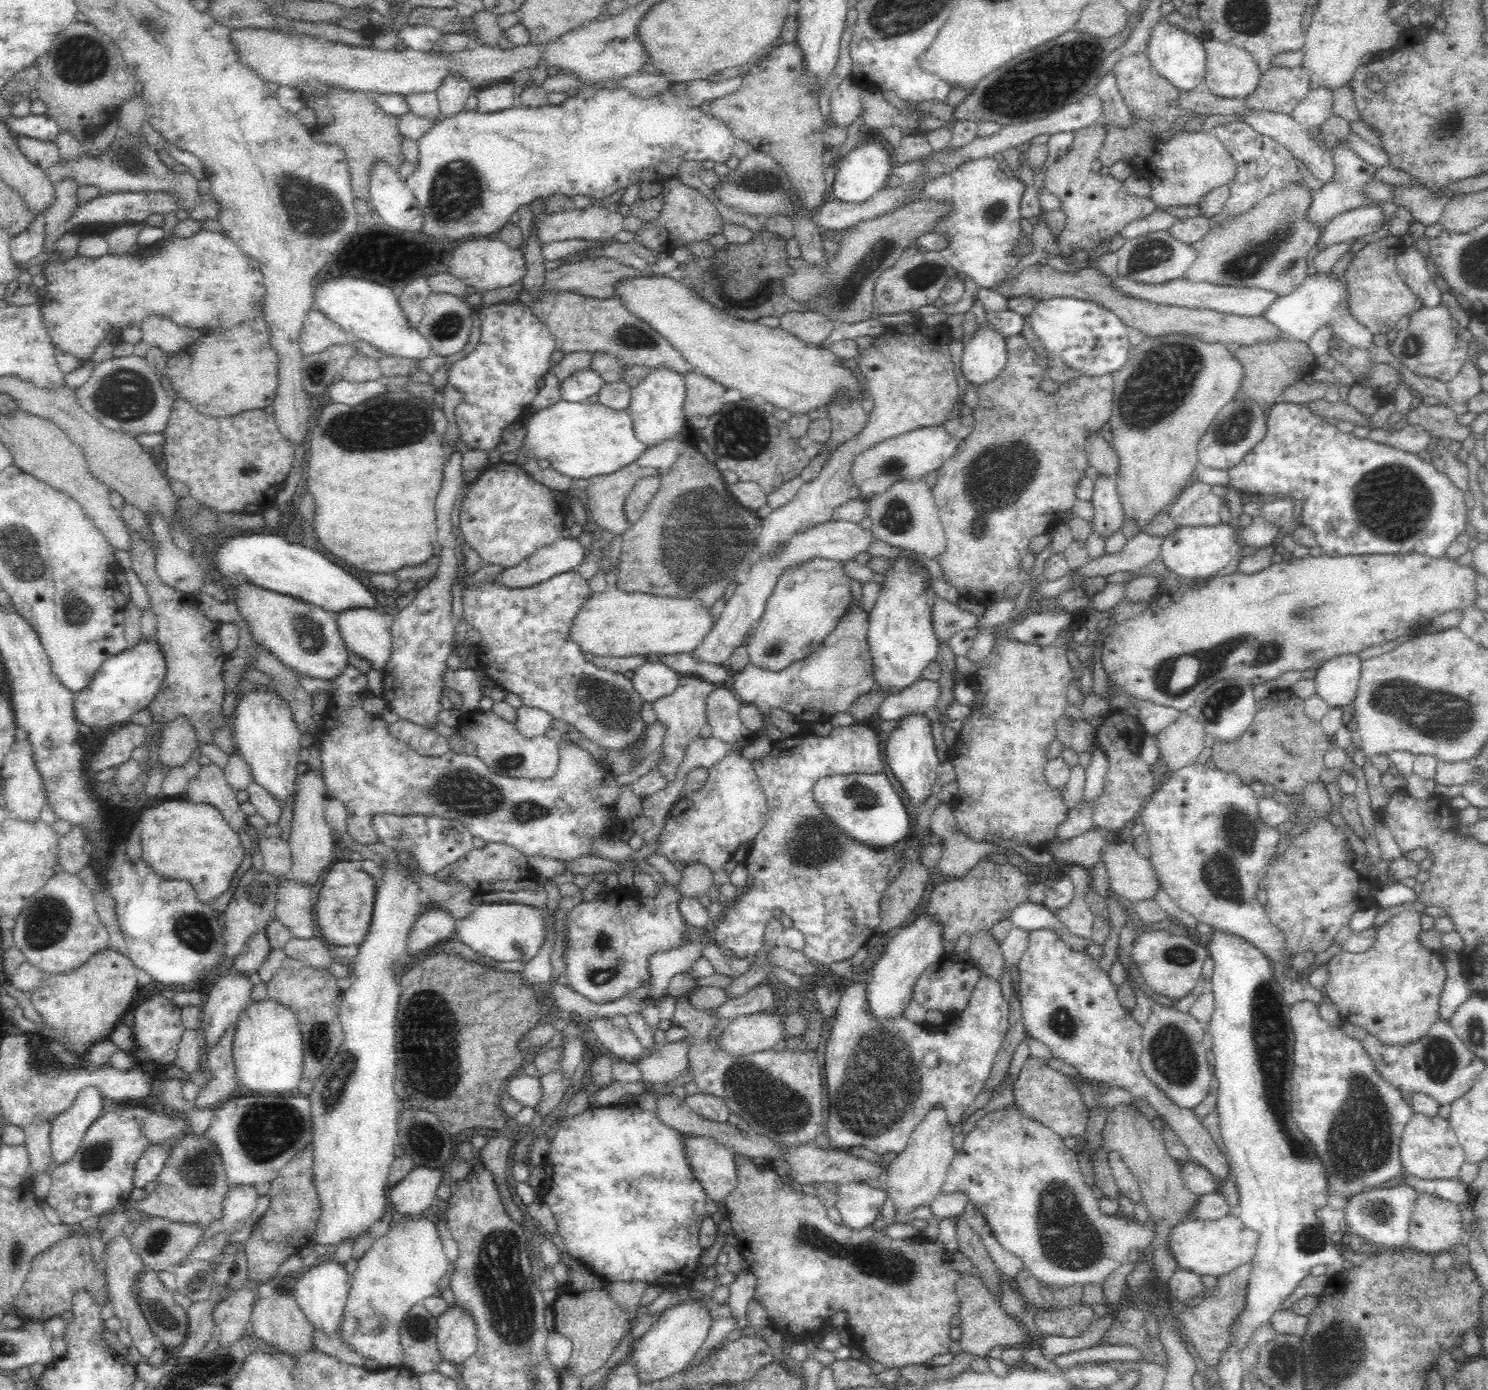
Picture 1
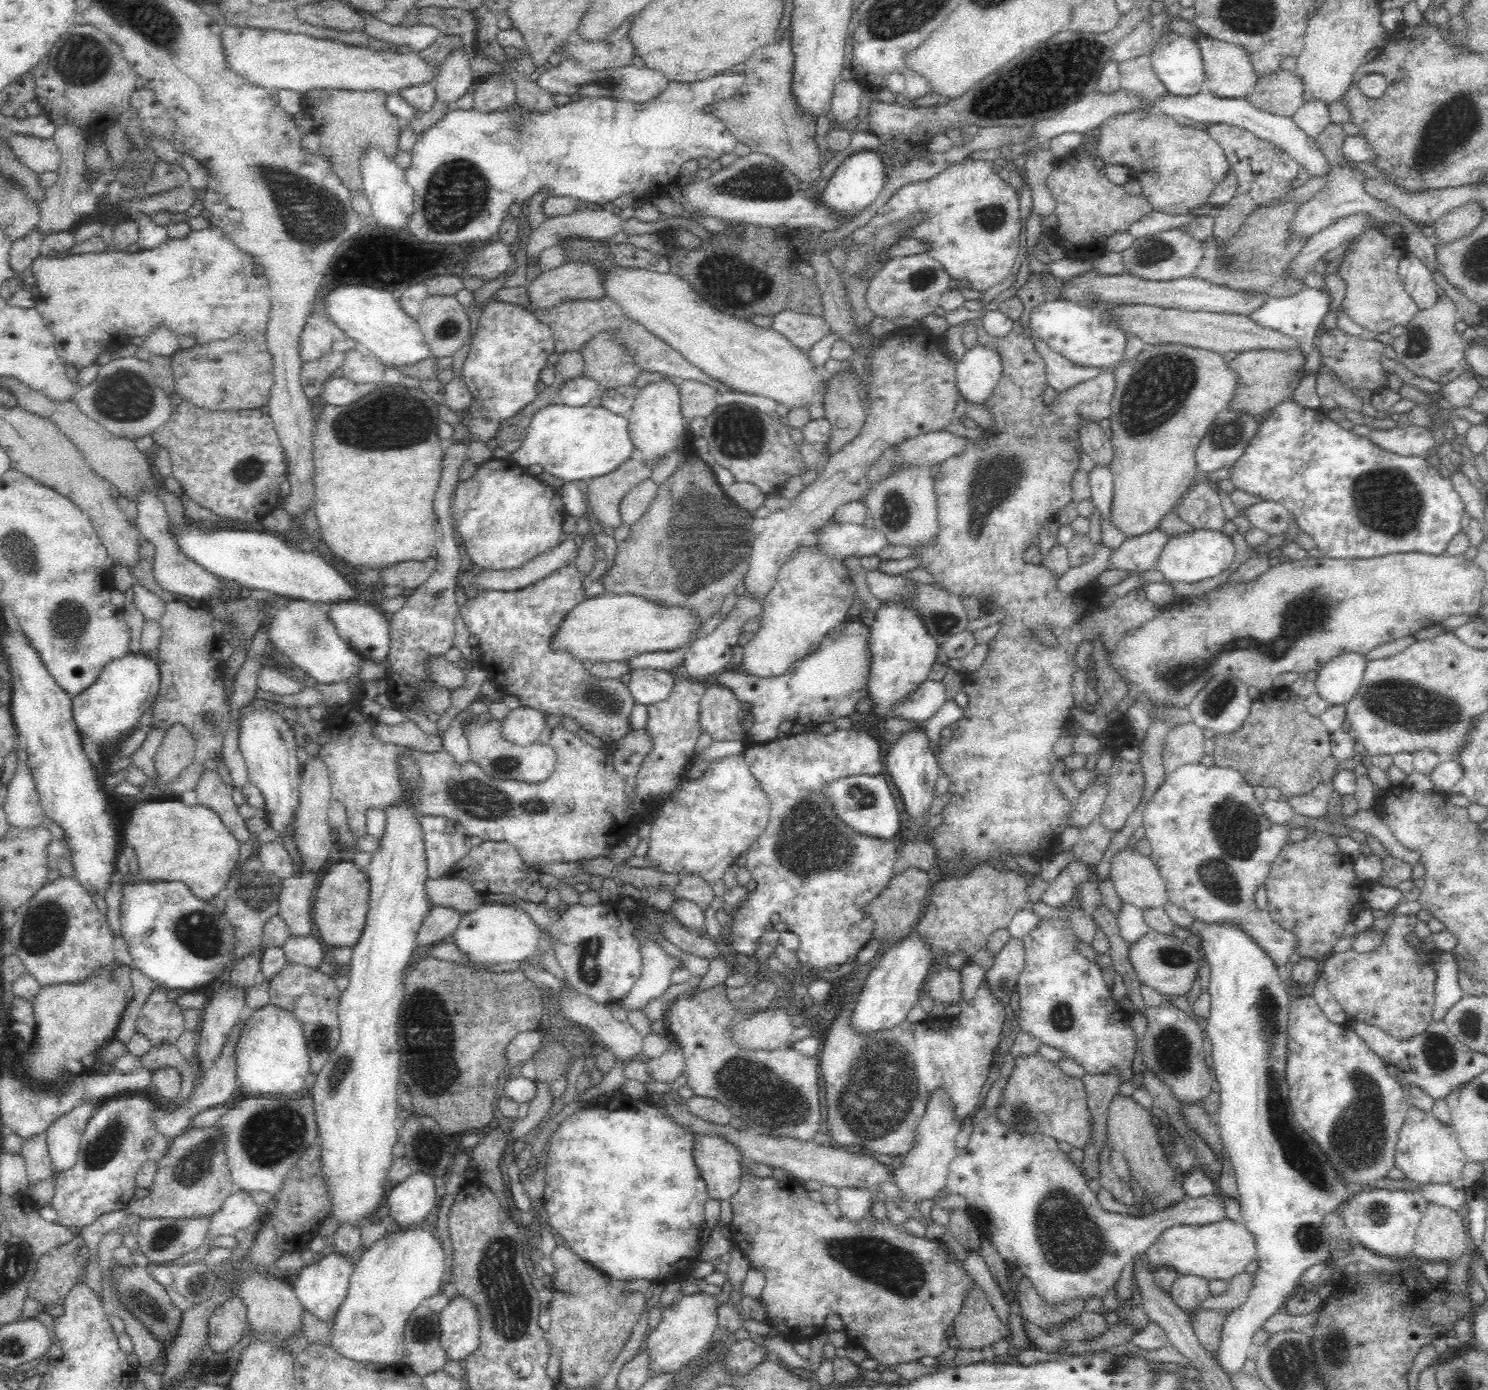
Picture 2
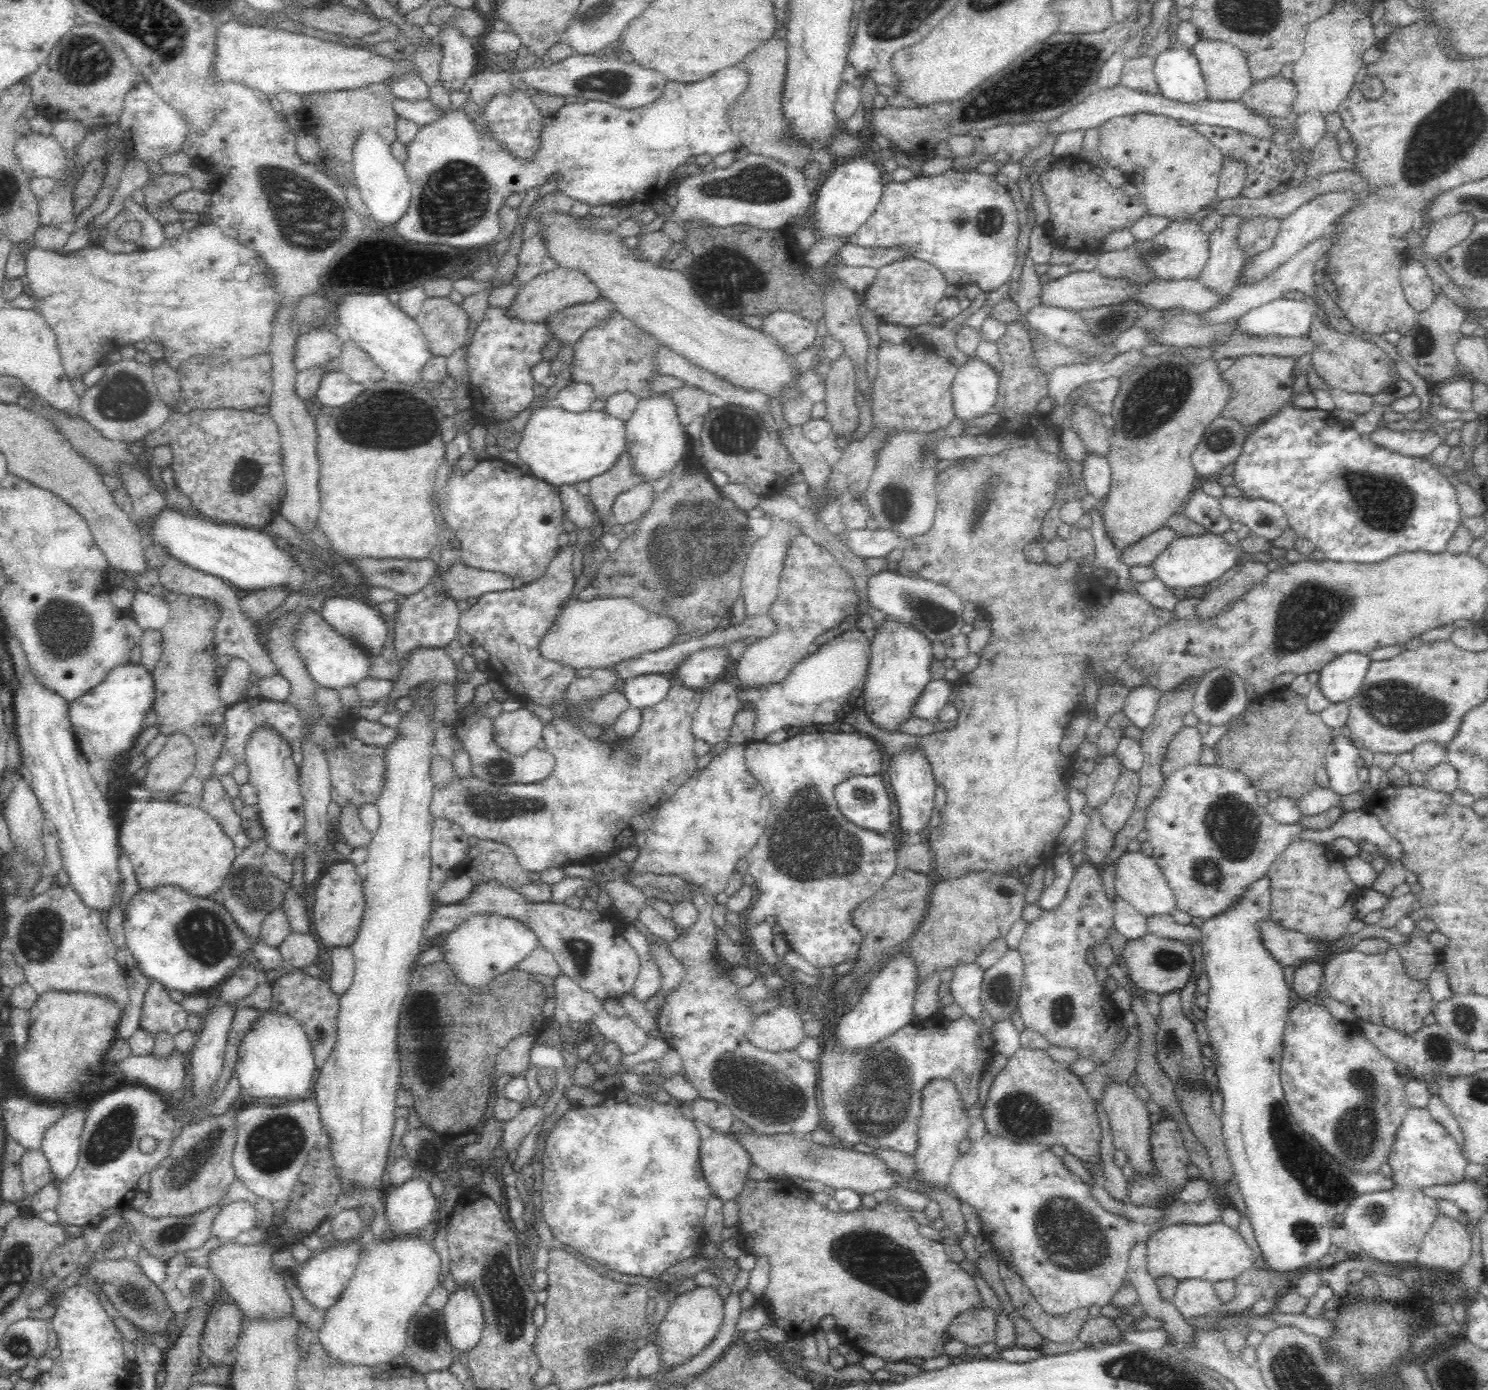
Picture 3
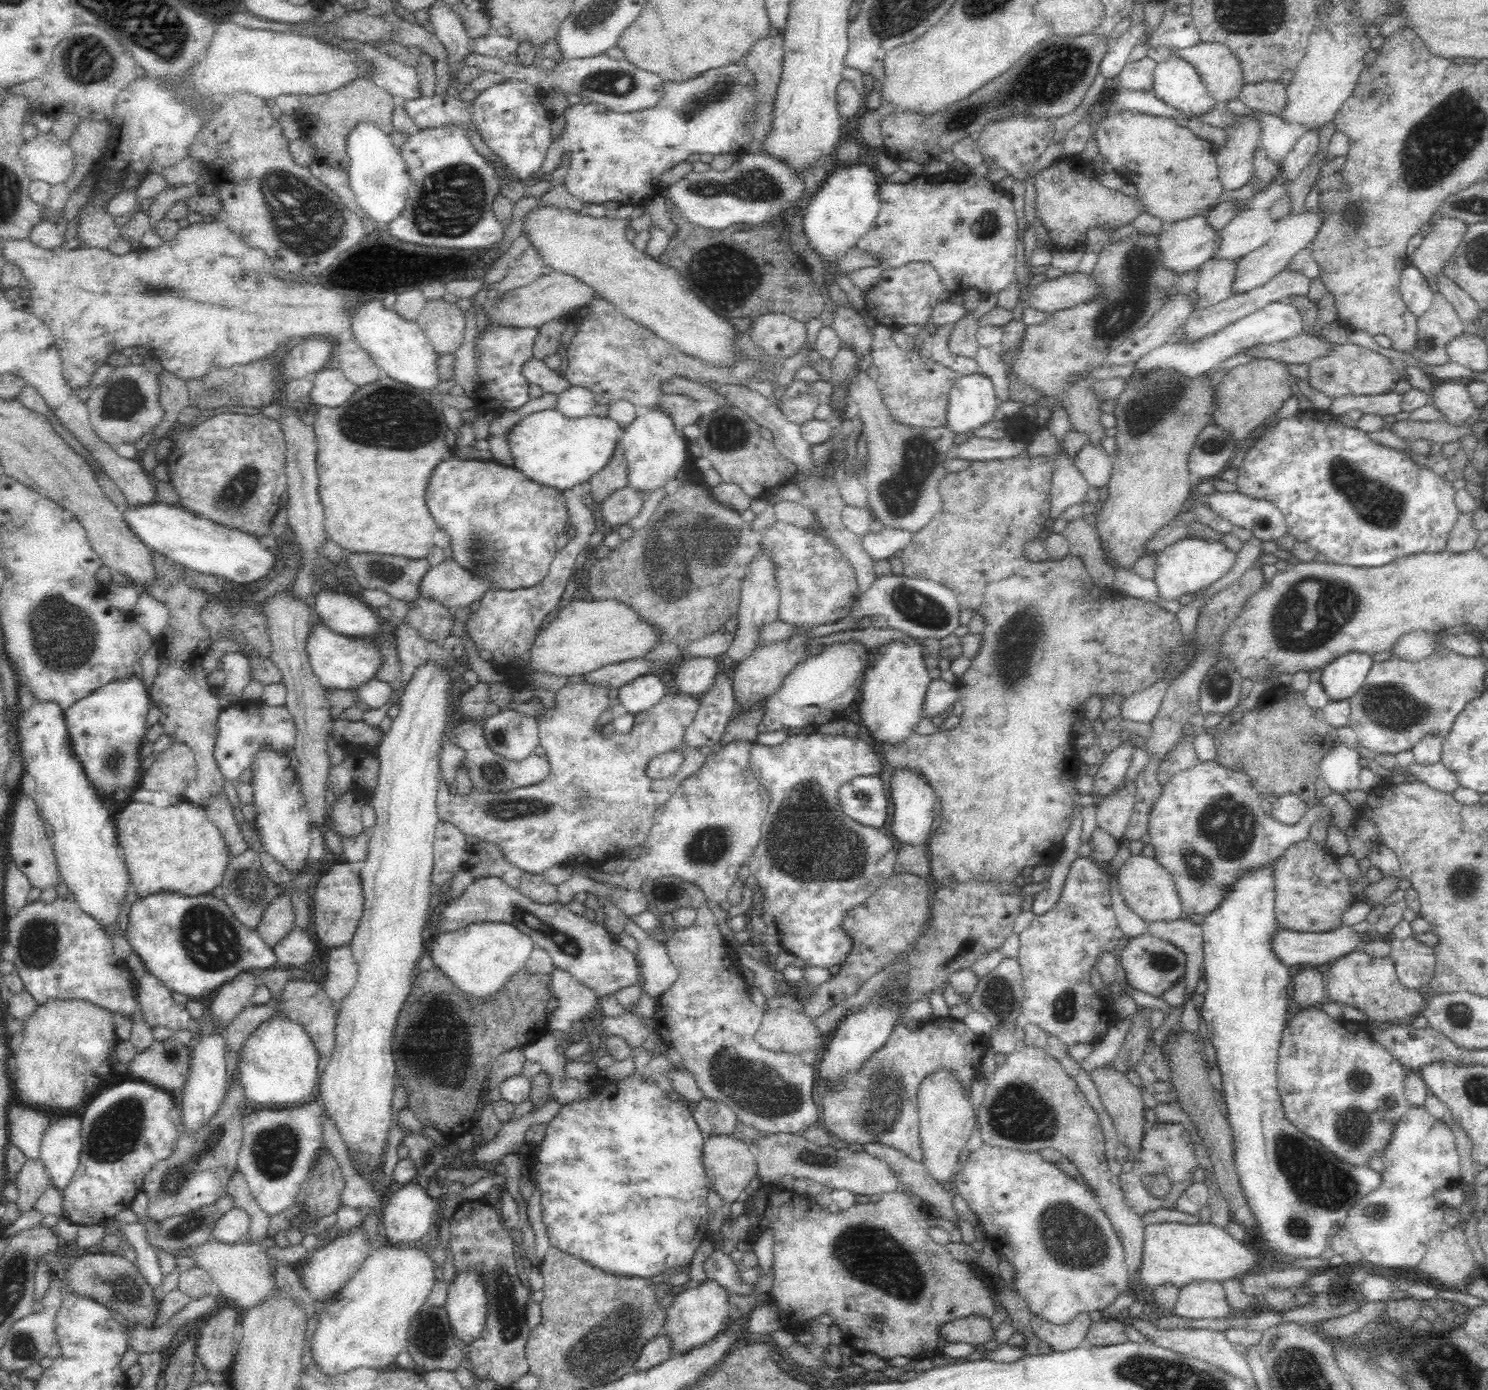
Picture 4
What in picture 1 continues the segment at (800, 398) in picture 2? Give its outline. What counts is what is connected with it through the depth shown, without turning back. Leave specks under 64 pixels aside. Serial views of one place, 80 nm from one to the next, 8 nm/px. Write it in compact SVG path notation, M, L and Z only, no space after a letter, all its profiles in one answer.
M652 276L624 280L618 286L618 297L632 313L636 313L656 332L664 335L682 353L685 361L700 374L722 383L727 389L740 390L743 399L762 397L768 403L768 408L783 408L796 415L808 414L819 406L828 407L836 400L861 401L868 394L864 374L858 376L852 368L846 368L844 359L838 357L831 347L824 347L821 343L808 343L780 326L771 328L756 322L736 320L720 312L709 302L704 302L694 291L690 291L690 287L672 277Z

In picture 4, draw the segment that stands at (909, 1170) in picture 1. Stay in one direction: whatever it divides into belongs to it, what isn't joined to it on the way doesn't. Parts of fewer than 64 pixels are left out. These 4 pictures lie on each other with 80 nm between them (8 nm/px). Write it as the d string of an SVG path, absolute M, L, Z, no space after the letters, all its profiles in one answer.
M945 1070L925 1077L918 1090L919 1135L922 1149L921 1163L930 1178L943 1185L950 1182L958 1169L958 1157L965 1148L974 1126L976 1116L970 1095L965 1094L960 1081Z

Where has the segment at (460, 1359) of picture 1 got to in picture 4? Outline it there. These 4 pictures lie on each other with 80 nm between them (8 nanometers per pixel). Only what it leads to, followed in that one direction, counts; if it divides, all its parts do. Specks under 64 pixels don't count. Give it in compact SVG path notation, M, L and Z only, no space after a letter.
M457 1273L454 1282L449 1283L447 1301L445 1302L445 1311L448 1320L452 1324L452 1332L456 1340L462 1344L472 1344L480 1338L485 1327L486 1295L482 1283L477 1279L475 1273L461 1274Z

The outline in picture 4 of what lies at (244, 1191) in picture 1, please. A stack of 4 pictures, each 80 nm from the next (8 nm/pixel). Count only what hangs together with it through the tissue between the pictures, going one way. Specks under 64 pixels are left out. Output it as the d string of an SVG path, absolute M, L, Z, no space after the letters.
M238 1206L229 1208L211 1226L212 1240L223 1243L239 1242L250 1230L250 1213Z

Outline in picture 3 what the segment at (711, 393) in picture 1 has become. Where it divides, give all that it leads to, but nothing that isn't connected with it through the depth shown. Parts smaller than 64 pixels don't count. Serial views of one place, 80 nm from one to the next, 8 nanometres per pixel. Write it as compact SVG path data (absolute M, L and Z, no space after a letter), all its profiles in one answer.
M684 384L672 392L672 398L678 407L678 417L686 427L696 416L705 416L710 412L710 393L696 385Z

